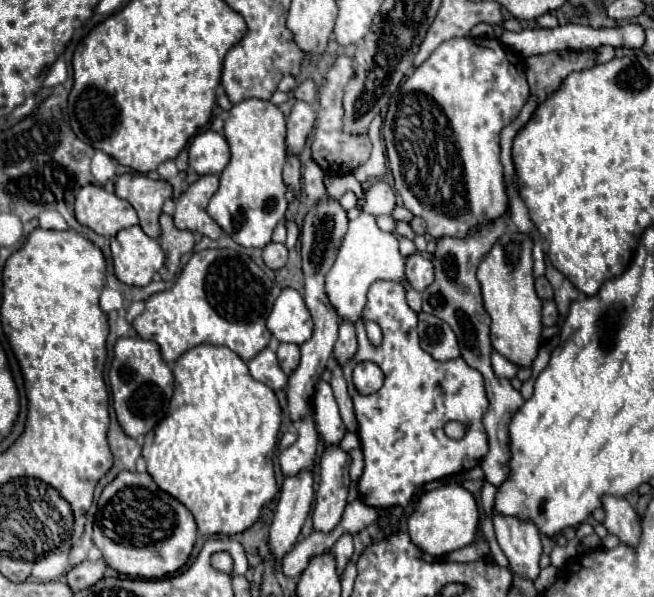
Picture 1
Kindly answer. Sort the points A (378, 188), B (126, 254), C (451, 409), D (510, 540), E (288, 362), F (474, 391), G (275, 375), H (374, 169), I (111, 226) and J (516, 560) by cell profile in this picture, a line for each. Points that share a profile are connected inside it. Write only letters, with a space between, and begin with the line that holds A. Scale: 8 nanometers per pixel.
A
B
C F
D J
E
G
H
I

